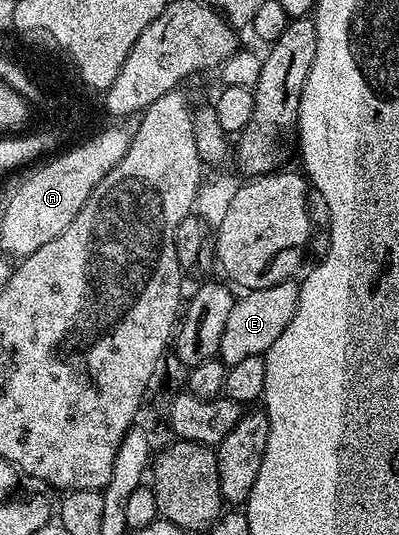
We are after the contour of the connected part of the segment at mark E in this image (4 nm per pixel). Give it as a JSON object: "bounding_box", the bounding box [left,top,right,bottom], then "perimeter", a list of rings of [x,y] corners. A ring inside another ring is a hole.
{"bounding_box":[219,279,299,366],"perimeter":[[[289,279],[282,283],[274,283],[274,287],[249,289],[243,295],[237,296],[234,307],[230,311],[230,319],[226,319],[226,327],[222,327],[219,360],[223,361],[225,366],[229,366],[239,363],[242,359],[267,353],[274,339],[278,339],[278,335],[286,331],[286,323],[294,319],[299,294],[299,284]]]}

